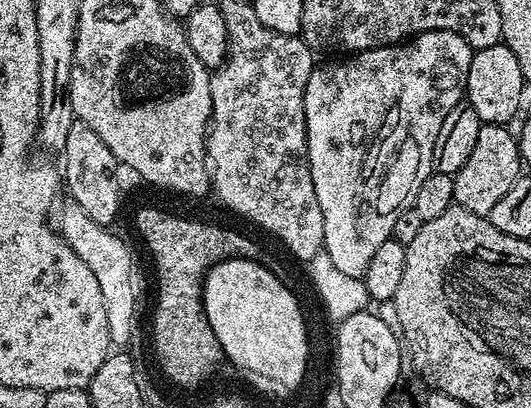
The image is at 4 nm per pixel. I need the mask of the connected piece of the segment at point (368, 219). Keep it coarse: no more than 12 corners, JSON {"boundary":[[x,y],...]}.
{"boundary":[[449,30],[305,86],[323,247],[362,277],[431,175],[473,49]]}

